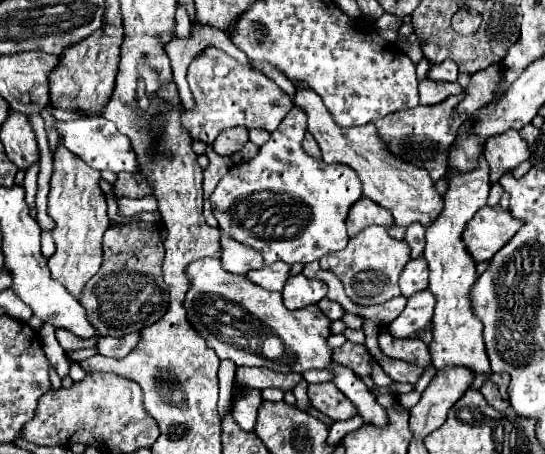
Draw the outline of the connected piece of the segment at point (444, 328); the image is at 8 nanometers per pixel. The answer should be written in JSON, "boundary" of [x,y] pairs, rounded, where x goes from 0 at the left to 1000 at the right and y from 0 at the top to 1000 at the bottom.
{"boundary":[[[888,341],[877,350],[877,368],[862,377],[818,377],[815,394],[822,399],[822,416],[811,430],[815,460],[807,474],[782,496],[782,575],[789,588],[789,641],[800,650],[796,676],[796,725],[793,725],[793,756],[785,760],[793,782],[793,804],[800,813],[818,808],[855,808],[866,822],[892,822],[899,826],[899,800],[892,786],[888,751],[884,751],[884,716],[873,707],[862,663],[859,663],[859,628],[873,619],[873,579],[859,562],[848,535],[851,496],[870,478],[870,469],[892,452],[899,394],[895,394],[895,359]]]}

